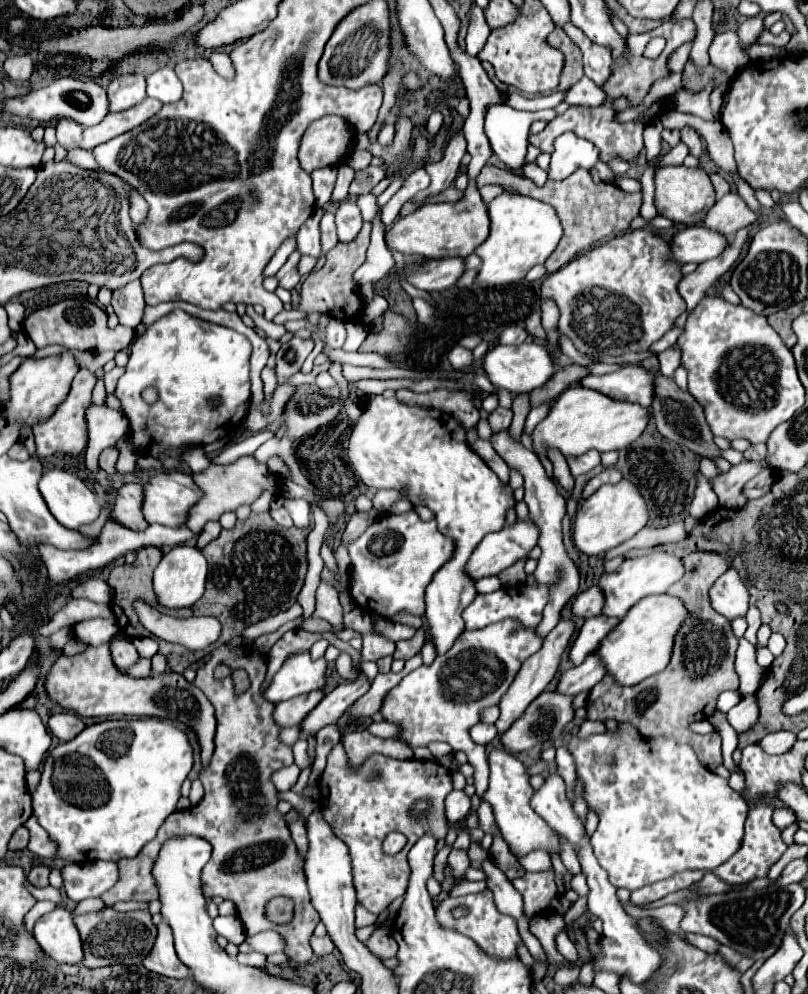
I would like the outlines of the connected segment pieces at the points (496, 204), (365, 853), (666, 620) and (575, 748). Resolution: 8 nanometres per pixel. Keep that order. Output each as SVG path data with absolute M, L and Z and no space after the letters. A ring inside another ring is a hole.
M504 191L488 203L490 213L490 237L476 249L482 259L478 271L478 281L484 285L508 285L520 281L530 267L544 263L562 239L562 223L556 211L536 199L518 195L514 191Z
M338 743L328 755L326 771L320 776L317 785L321 791L321 811L326 821L350 849L358 903L362 903L362 907L374 915L384 913L394 899L406 893L410 879L410 865L406 863L406 855L416 839L420 839L422 831L434 831L438 841L448 833L444 799L454 789L450 771L438 761L398 761L386 755L370 755L358 769L350 769L343 744ZM374 769L380 771L378 779L370 779ZM422 797L430 799L430 813L434 811L434 815L430 817L428 813L428 817L422 821L408 819L408 807ZM390 831L400 831L408 837L406 847L396 855L386 855L382 851L382 841Z
M664 593L636 603L598 647L598 655L604 661L608 673L612 673L620 685L633 686L650 675L664 671L670 663L674 639L682 629L682 619L686 619L686 607L678 597Z
M624 723L620 733L606 731L588 739L570 739L568 747L576 759L576 773L584 781L584 799L588 807L600 813L598 829L592 833L592 847L598 863L606 869L614 887L638 889L668 879L678 871L712 871L726 863L740 847L748 805L726 779L702 767L690 745L678 745L674 739L644 739L638 729Z

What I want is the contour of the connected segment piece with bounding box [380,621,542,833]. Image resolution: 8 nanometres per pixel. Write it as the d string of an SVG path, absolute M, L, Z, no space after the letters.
M502 621L502 623L494 623L486 629L478 629L478 631L464 631L454 647L446 653L434 659L432 665L422 665L420 669L412 671L410 675L406 675L384 699L382 699L382 707L380 713L384 717L384 721L394 723L398 727L398 741L406 743L410 747L428 747L434 741L444 741L448 743L454 751L464 751L470 759L470 763L474 769L474 787L476 787L476 795L480 797L480 807L478 807L478 819L480 819L480 829L484 833L496 833L498 827L494 823L494 815L492 815L492 807L488 801L484 801L484 793L489 782L489 766L486 756L486 748L482 745L476 745L470 739L470 727L478 725L482 721L482 709L486 707L494 707L500 703L502 695L506 693L506 689L510 687L510 683L514 681L518 669L522 667L522 663L534 655L538 649L542 647L542 639L536 637L536 631L524 629L514 621Z

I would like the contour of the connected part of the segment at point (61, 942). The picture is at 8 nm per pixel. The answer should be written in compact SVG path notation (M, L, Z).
M56 907L36 921L34 939L42 947L44 955L58 963L78 965L82 961L82 941L70 911L64 907Z

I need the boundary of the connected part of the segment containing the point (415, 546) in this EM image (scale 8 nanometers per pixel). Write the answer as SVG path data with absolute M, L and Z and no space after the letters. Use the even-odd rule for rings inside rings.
M418 513L382 515L358 539L346 545L350 555L350 597L372 615L392 619L398 613L424 617L424 589L432 575L452 557L454 543L446 539L434 521L422 521Z

